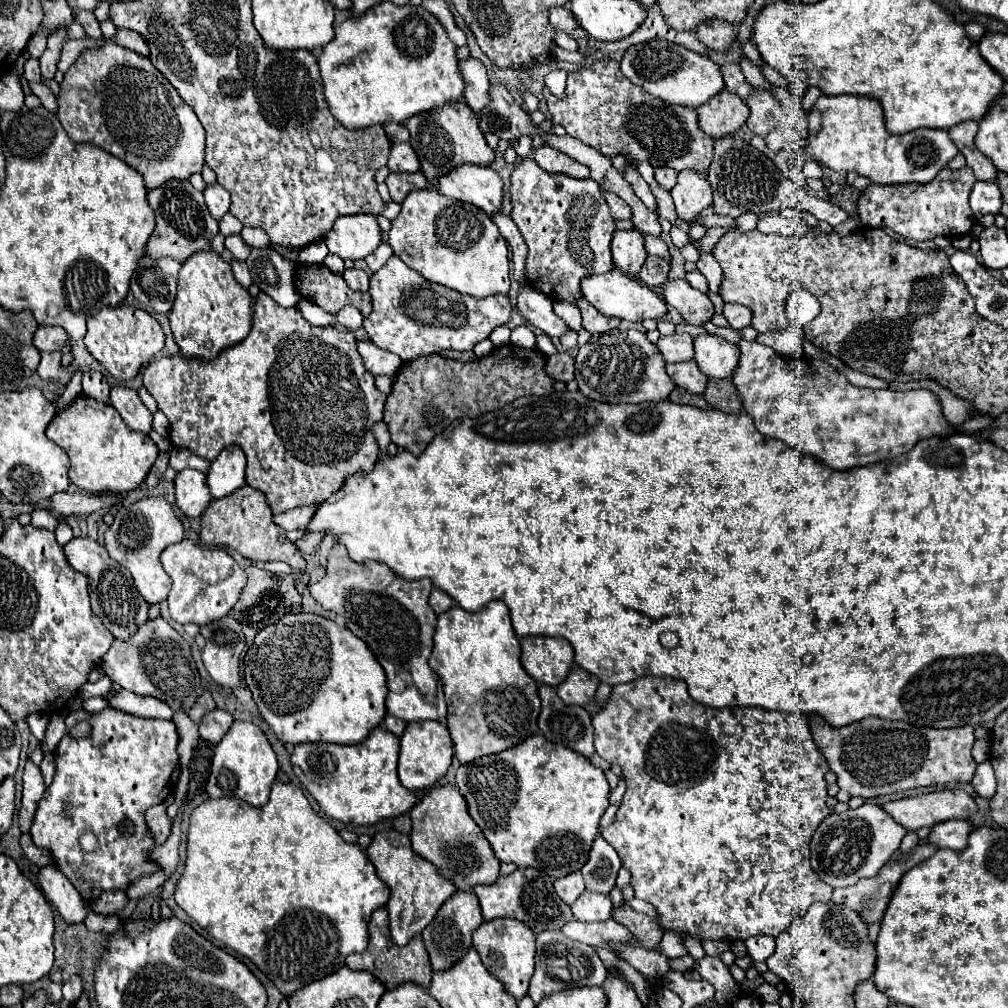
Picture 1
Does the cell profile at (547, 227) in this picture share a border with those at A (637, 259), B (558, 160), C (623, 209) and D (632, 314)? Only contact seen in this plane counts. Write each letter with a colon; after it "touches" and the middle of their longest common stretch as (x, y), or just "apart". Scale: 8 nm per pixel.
A: touches (611, 250)
B: touches (557, 173)
C: touches (608, 207)
D: touches (589, 276)

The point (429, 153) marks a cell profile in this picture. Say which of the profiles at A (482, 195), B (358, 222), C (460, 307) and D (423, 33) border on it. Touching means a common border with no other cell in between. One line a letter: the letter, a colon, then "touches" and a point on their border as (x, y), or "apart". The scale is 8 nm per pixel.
A: touches (460, 165)
B: apart
C: apart
D: touches (434, 108)

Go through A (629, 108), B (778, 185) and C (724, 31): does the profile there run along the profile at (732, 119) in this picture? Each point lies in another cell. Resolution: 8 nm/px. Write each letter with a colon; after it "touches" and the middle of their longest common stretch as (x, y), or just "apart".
A: touches (700, 127)
B: touches (725, 134)
C: apart

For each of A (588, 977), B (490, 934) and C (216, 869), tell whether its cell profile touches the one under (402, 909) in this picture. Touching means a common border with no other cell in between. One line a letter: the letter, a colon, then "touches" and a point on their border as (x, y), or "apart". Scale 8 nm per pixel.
A: apart
B: apart
C: touches (378, 877)

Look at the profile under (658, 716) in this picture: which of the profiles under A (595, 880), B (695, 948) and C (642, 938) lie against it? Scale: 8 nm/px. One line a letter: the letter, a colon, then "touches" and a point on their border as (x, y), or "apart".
A: touches (613, 847)
B: touches (692, 934)
C: touches (660, 925)

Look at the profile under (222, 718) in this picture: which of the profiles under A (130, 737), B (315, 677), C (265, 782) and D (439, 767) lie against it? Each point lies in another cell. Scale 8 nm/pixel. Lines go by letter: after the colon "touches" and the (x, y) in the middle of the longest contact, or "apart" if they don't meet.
A: apart
B: apart
C: touches (224, 733)
D: apart

